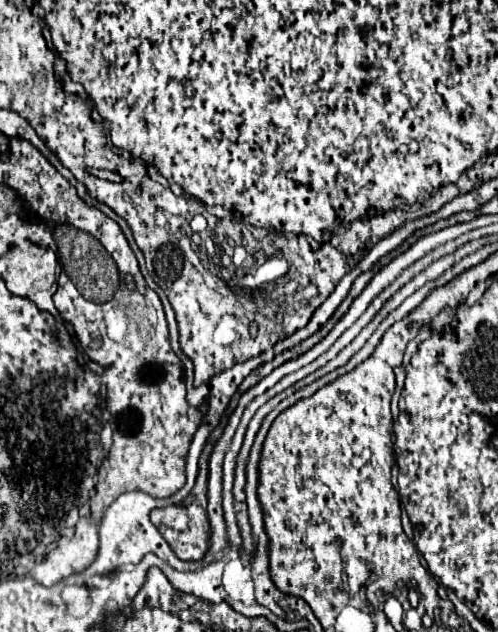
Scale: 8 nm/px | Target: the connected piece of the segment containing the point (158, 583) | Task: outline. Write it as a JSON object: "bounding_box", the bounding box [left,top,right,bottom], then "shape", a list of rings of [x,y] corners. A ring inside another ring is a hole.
{"bounding_box":[137,567,173,607],"shape":[[[151,567],[137,597],[145,597],[145,605],[161,607],[161,603],[169,603],[169,599],[173,599],[173,587],[157,567]]]}

